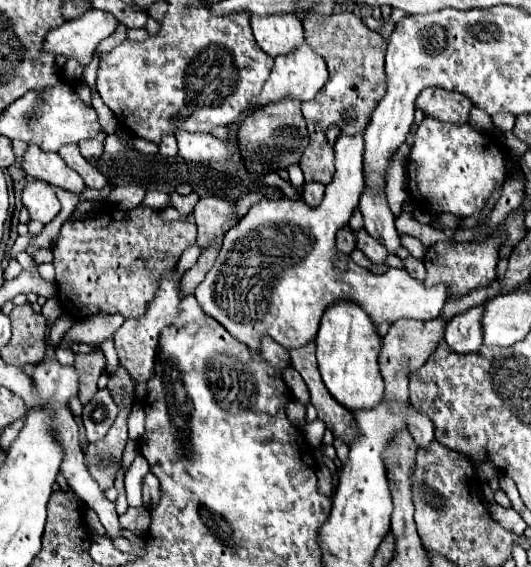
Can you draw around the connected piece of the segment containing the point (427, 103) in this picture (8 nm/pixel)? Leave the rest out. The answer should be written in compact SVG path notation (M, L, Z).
M425 88L417 96L415 108L419 108L425 116L451 122L451 124L467 124L471 102L467 96L459 92L447 92L443 88Z

